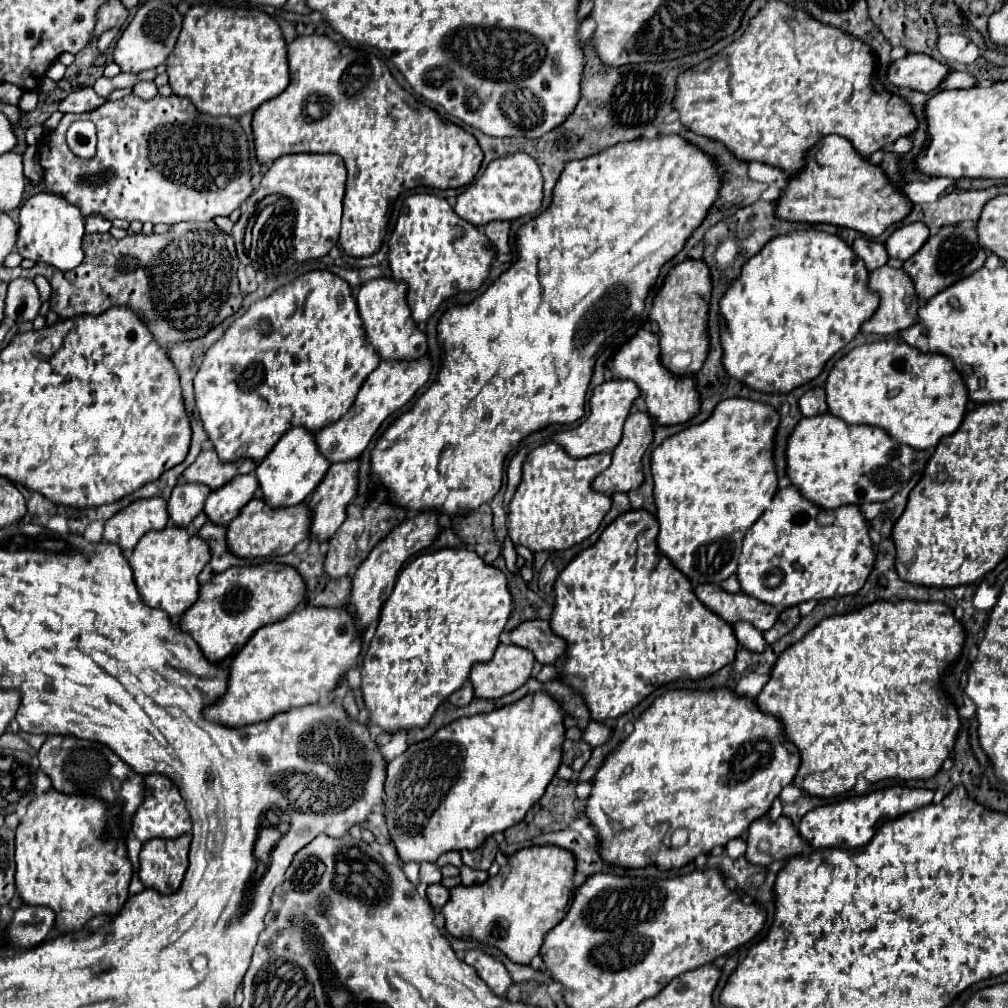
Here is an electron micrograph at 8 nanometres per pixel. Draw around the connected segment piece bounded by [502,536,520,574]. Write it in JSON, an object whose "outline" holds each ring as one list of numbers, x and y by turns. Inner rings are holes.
{"outline":[[506,536,503,544,502,555,505,559,506,567,514,574,519,574,519,568,516,568,517,553,515,546,508,536]]}

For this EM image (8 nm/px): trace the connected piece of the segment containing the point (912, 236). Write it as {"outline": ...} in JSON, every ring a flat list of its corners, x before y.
{"outline":[[914,222,914,224,904,224,900,228,896,228,888,240,886,240,886,252,890,258,898,258,898,260,908,260,912,254,916,254,922,244,928,238,928,228,922,222]]}

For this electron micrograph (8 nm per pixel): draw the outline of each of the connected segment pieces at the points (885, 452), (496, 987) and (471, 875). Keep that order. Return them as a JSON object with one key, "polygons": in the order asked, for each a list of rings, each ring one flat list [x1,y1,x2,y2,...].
{"polygons":[[[820,414,812,418,802,418,786,442,786,476,800,490,800,494,812,504,832,510,844,504,864,504,864,502,886,502,900,488,900,480,908,480,908,466,912,462,914,450,900,442,892,442,890,436,876,426,850,426,832,414]],[[470,950,470,952,466,952,464,962,470,964,478,972,478,976,490,986,490,990,496,996,500,996,500,998,506,996,508,988,512,986,512,978,500,960,488,956,480,950]],[[462,866,462,868,460,868,460,878,462,878,462,884,472,886,472,884,482,884,482,882,486,882,488,874,486,874,486,872,480,872,480,870,472,870,472,868,468,868,468,866]]]}

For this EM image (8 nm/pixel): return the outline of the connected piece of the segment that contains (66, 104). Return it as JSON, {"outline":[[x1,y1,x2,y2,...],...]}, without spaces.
{"outline":[[80,88,72,90,62,102,60,102,60,112,90,112,98,108,104,102,104,98,96,96,92,88]]}

